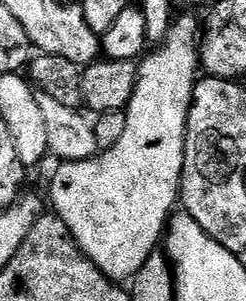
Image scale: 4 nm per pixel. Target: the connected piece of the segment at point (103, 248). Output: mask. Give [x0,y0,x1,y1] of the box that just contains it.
[51,16,202,282]

